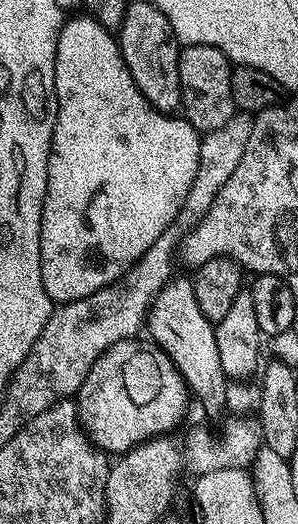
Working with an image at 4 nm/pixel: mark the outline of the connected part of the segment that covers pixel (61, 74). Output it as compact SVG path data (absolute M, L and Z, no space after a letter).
M72 16L65 21L63 28L58 36L58 48L56 49L56 123L54 124L54 132L52 133L52 147L50 148L50 156L48 157L48 183L46 184L46 200L42 208L42 232L40 233L40 263L42 264L42 284L46 288L46 292L52 297L53 303L63 304L73 302L74 300L82 300L86 296L90 296L94 292L98 292L102 288L106 288L112 282L117 282L127 270L130 269L135 262L140 259L143 254L148 251L150 244L154 244L154 240L158 240L158 236L162 236L162 232L167 226L175 220L178 212L184 207L186 196L190 192L190 184L194 184L194 172L198 172L198 152L200 151L201 135L192 127L187 118L183 116L173 116L163 114L161 110L155 110L146 100L146 96L142 96L142 92L138 88L138 84L134 84L134 76L130 76L130 68L126 68L126 60L120 51L120 44L117 35L111 30L107 30L102 24L98 24L98 20L94 20L90 16L84 18L76 18L80 16Z

